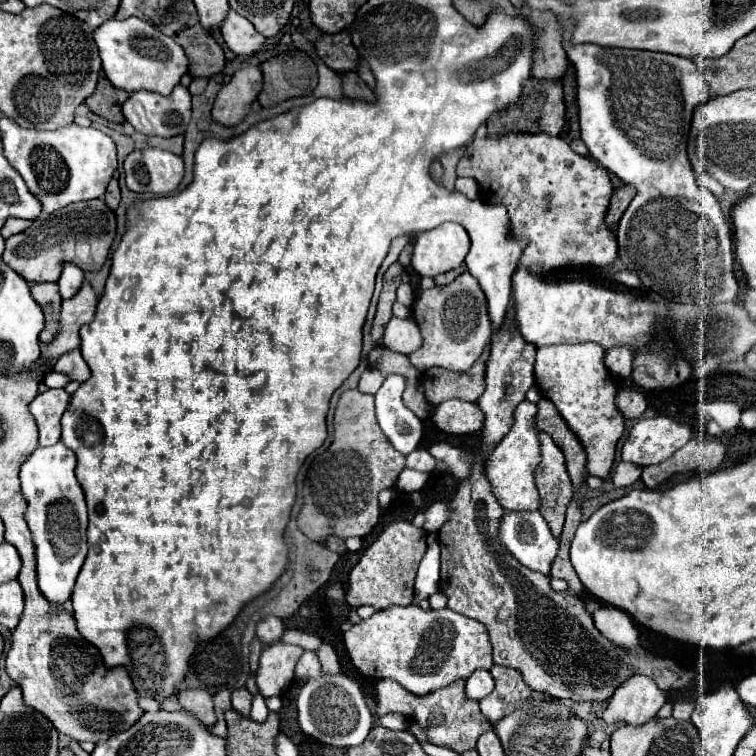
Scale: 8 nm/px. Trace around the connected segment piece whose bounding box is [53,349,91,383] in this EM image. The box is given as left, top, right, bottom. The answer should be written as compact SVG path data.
M79 349L69 351L67 355L61 355L53 369L59 371L59 373L65 373L65 375L71 375L71 379L79 381L79 383L83 383L83 381L87 381L91 377L91 371L89 371L87 363L83 361Z

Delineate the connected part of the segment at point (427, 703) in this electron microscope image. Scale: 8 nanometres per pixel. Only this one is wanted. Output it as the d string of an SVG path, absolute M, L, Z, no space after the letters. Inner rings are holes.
M379 679L379 683L377 683L377 711L375 713L379 717L387 715L387 713L403 713L409 721L415 721L425 729L425 733L433 745L441 745L441 747L447 747L453 751L475 749L479 735L493 729L493 725L481 713L479 701L469 699L465 695L465 679L459 679L451 685L441 687L439 691L427 693L423 697L413 695L411 691L407 691L405 687L401 687L399 683L395 683L391 679Z

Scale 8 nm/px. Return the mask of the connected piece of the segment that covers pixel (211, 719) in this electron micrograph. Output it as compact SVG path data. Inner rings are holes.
M183 689L177 695L181 707L185 711L191 711L203 725L211 727L215 725L217 717L215 717L215 707L213 707L213 697L203 691L203 689Z

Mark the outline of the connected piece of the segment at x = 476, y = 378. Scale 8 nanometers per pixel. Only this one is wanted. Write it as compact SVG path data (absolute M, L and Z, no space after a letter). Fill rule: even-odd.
M477 359L469 373L429 369L423 373L423 387L425 397L433 407L449 399L477 401L485 391L485 361Z

